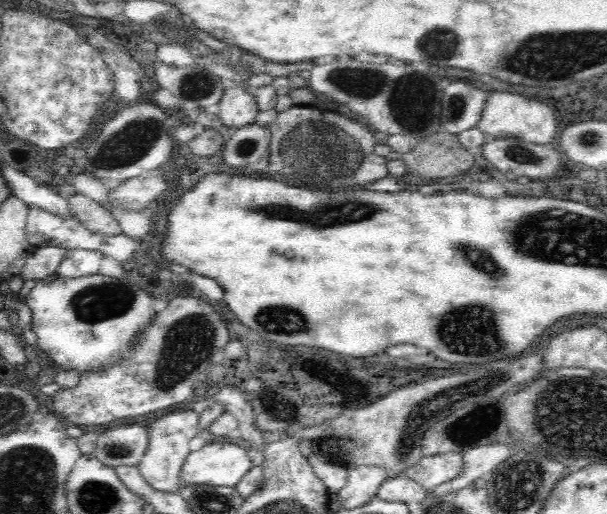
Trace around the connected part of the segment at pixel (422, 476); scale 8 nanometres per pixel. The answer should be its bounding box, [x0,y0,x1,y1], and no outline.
[404,453,463,493]

